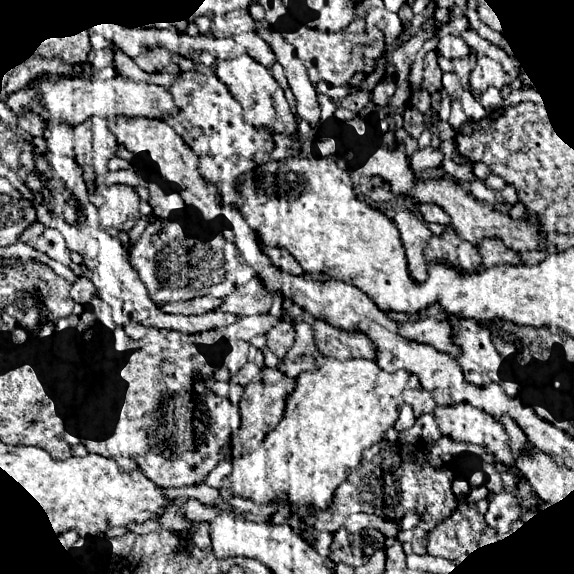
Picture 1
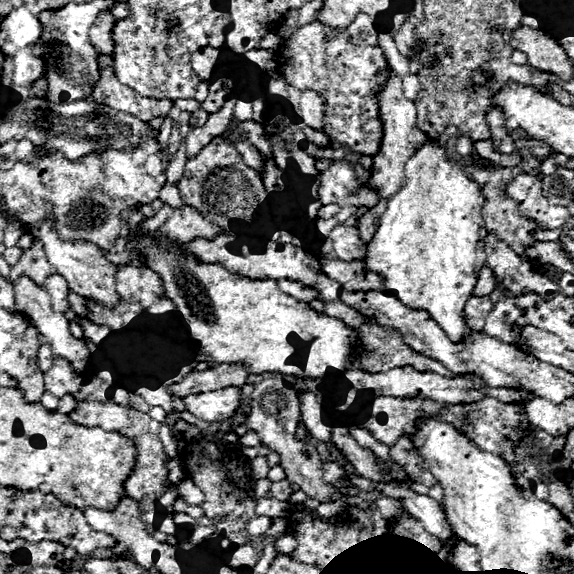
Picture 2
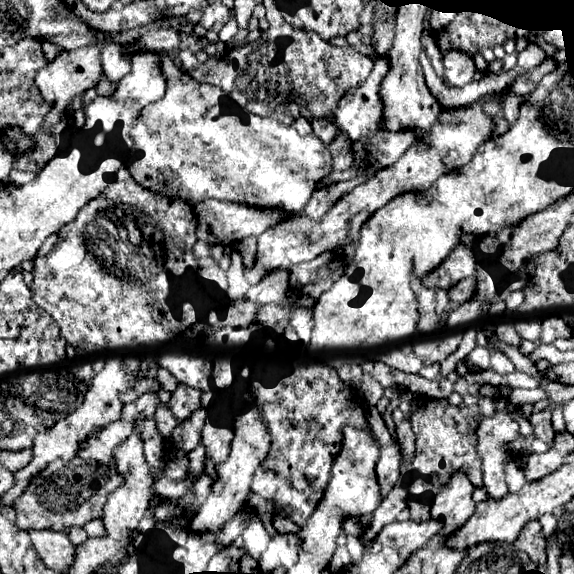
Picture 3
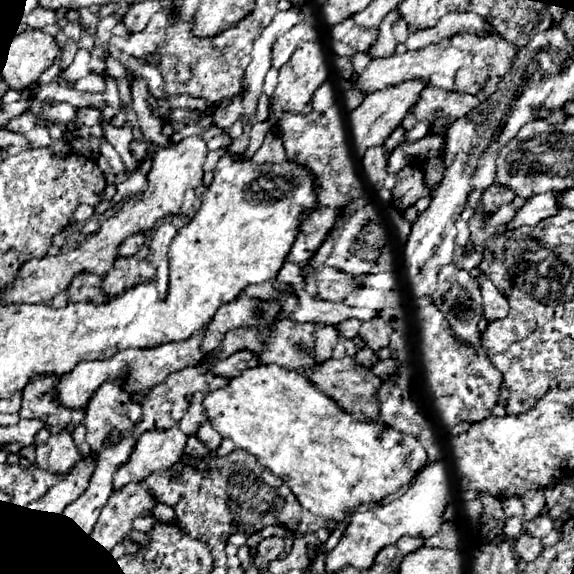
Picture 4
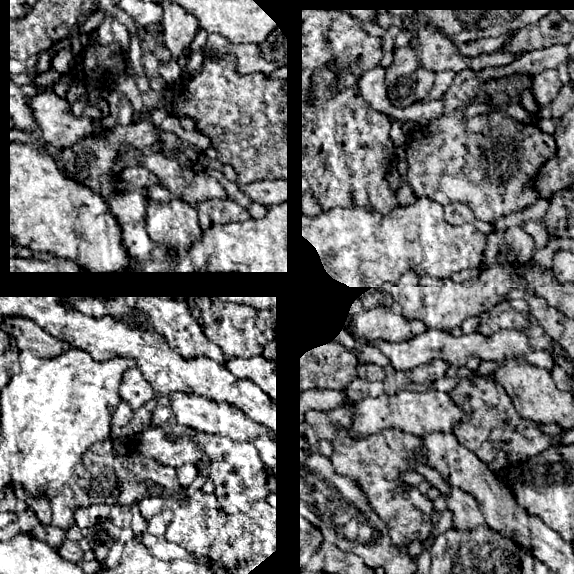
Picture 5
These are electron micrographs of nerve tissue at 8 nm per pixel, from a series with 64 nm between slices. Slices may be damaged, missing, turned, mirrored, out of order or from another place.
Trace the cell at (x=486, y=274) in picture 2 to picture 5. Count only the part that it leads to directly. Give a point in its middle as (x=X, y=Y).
(x=123, y=414)

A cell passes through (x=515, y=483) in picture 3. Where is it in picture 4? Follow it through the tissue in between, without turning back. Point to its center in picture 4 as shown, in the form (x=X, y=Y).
(x=210, y=67)

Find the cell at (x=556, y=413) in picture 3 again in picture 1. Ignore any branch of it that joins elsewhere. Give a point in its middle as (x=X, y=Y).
(x=492, y=66)

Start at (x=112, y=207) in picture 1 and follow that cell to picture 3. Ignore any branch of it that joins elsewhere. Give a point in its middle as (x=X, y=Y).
(x=183, y=402)

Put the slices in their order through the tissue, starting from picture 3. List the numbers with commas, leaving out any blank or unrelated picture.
3, 4, 1, 5, 2

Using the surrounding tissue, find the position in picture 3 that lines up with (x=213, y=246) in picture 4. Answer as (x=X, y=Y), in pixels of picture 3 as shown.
(x=376, y=320)

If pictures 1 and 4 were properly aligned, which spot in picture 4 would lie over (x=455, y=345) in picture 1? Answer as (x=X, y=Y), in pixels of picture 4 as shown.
(x=142, y=376)

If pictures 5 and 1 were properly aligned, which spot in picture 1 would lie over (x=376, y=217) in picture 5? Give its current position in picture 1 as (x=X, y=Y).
(x=48, y=462)

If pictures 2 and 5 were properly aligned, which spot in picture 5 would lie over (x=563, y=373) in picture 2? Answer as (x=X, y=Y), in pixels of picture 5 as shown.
(x=241, y=413)

